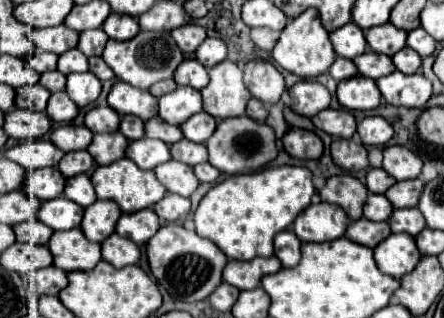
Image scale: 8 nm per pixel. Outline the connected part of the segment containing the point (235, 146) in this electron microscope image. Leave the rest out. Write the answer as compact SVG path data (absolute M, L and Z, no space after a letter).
M247 115L243 117L231 117L219 121L215 133L209 137L205 143L209 149L209 163L217 167L221 173L249 173L265 167L265 163L273 161L277 157L277 143L275 143L275 133L269 125L257 123L249 119Z

